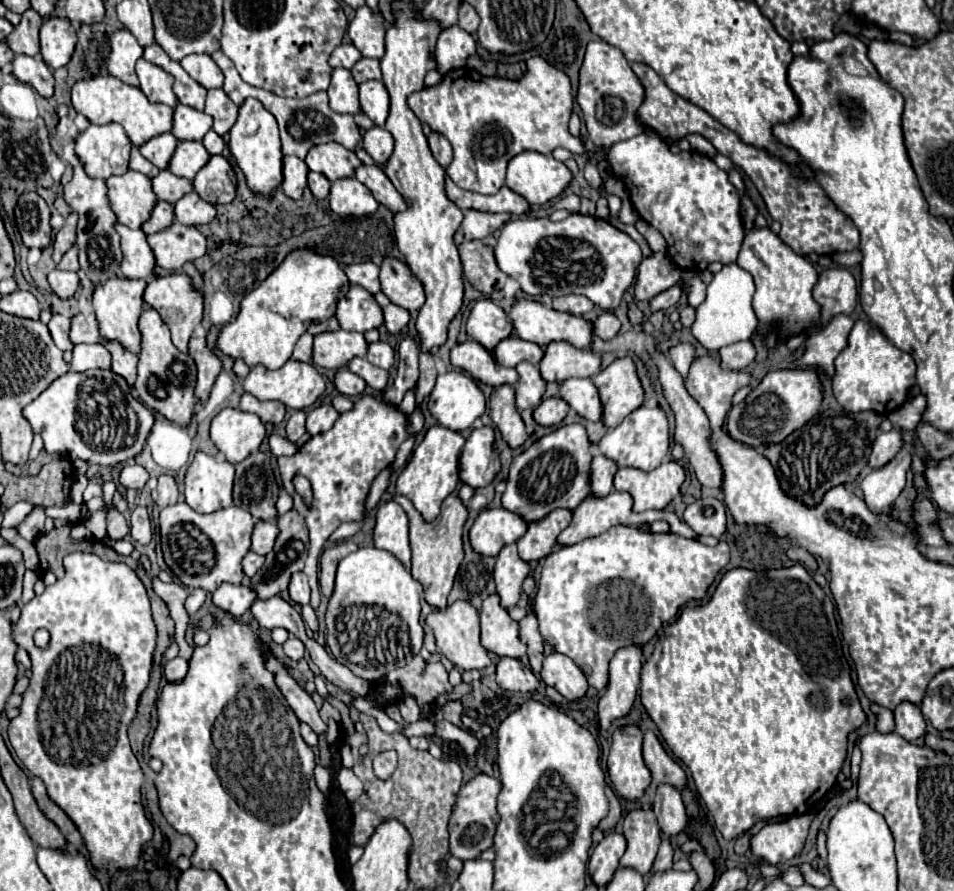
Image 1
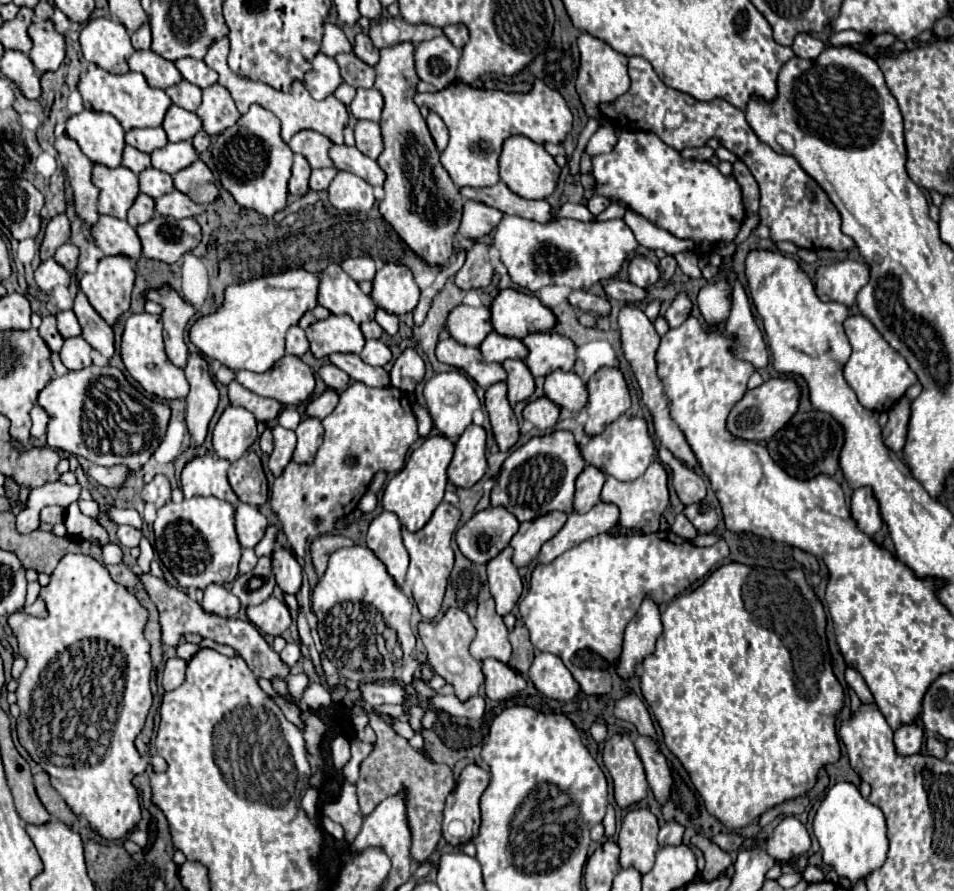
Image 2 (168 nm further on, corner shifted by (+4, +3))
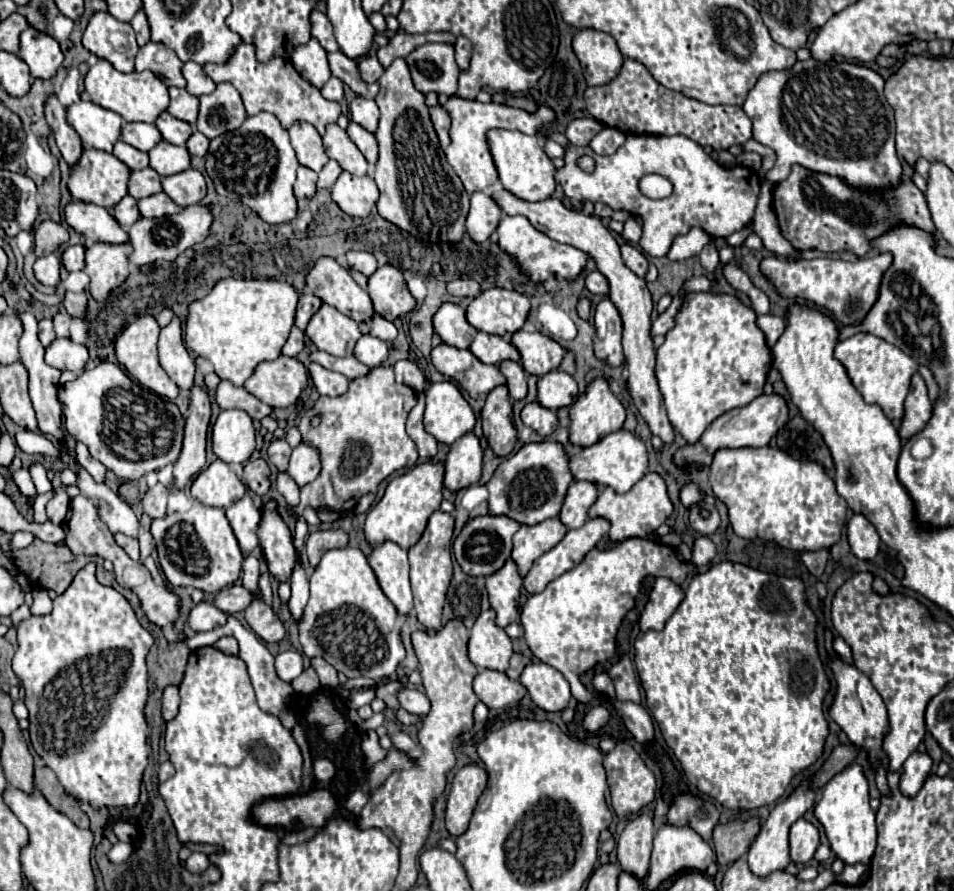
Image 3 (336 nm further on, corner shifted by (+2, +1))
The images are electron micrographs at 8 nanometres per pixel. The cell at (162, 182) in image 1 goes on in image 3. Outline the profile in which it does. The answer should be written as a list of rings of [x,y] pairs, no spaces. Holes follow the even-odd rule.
[[[143,168],[139,172],[131,172],[131,182],[129,182],[129,194],[133,198],[147,198],[153,194],[163,192],[161,188],[161,176],[153,168]]]

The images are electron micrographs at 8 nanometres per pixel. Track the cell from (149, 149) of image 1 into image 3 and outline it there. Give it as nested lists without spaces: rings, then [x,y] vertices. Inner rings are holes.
[[[129,122],[121,130],[121,140],[127,142],[129,146],[149,152],[153,146],[157,146],[163,138],[157,130],[155,124],[145,124],[145,122]]]

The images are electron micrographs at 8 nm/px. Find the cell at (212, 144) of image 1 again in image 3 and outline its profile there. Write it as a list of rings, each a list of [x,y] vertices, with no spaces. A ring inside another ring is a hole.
[[[193,132],[191,138],[187,140],[187,150],[191,156],[205,156],[209,148],[209,138],[203,136],[201,132]]]

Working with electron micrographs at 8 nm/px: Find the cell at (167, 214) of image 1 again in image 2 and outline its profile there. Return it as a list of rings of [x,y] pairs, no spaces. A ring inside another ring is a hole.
[[[139,194],[127,212],[127,222],[135,228],[139,224],[149,222],[153,216],[155,216],[155,200],[145,194]]]

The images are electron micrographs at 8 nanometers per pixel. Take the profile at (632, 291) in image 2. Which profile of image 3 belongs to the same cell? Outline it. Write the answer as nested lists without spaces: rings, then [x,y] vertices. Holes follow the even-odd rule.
[[[597,270],[589,272],[585,282],[587,282],[587,290],[593,296],[607,296],[609,294],[609,282],[607,282],[607,278],[601,272],[597,272]]]

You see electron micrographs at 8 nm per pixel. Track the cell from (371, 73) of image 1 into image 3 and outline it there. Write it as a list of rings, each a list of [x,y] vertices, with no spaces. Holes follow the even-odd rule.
[[[333,52],[329,54],[329,66],[331,66],[331,74],[337,76],[339,80],[343,80],[355,94],[363,96],[363,98],[375,98],[379,92],[379,84],[367,84],[361,74],[359,68],[355,64],[355,60],[351,60],[349,56],[345,56],[343,52]]]

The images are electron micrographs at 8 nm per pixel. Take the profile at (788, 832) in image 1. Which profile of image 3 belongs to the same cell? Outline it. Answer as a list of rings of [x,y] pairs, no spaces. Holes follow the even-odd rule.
[[[799,818],[791,826],[789,846],[791,846],[791,860],[797,866],[805,866],[813,858],[815,848],[819,846],[819,830],[805,818]]]

